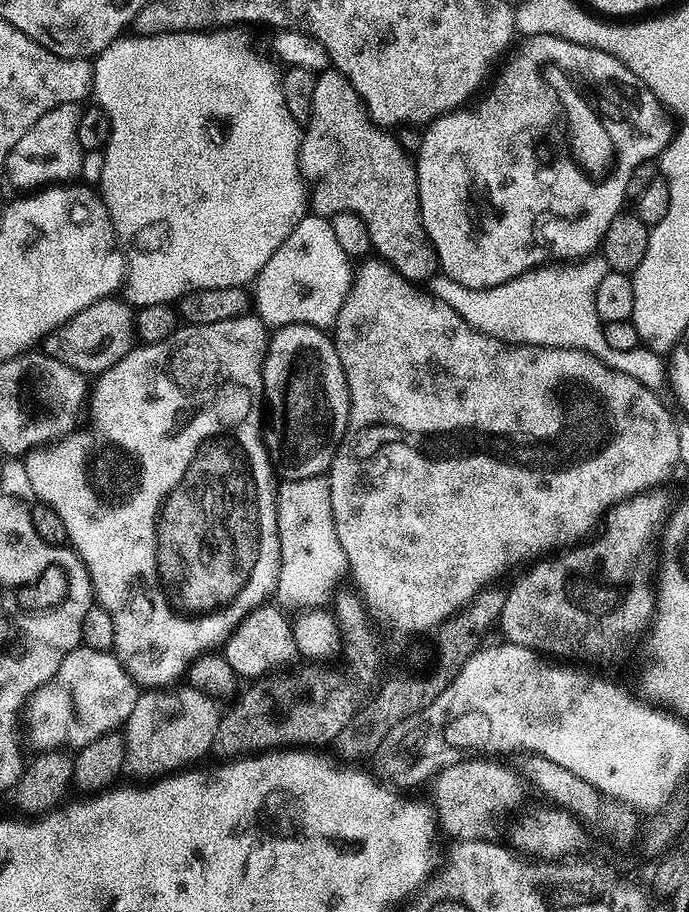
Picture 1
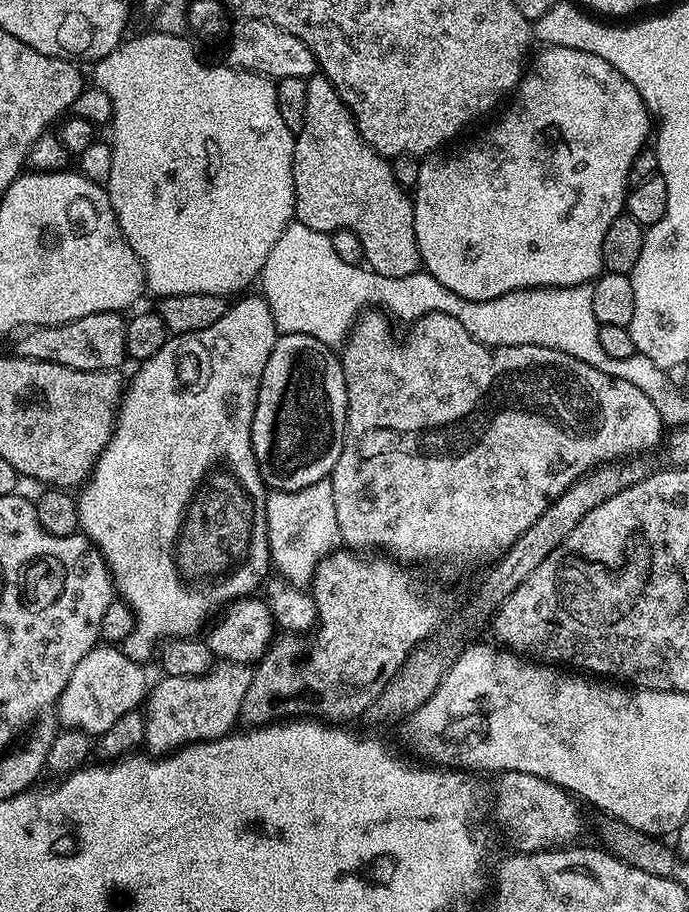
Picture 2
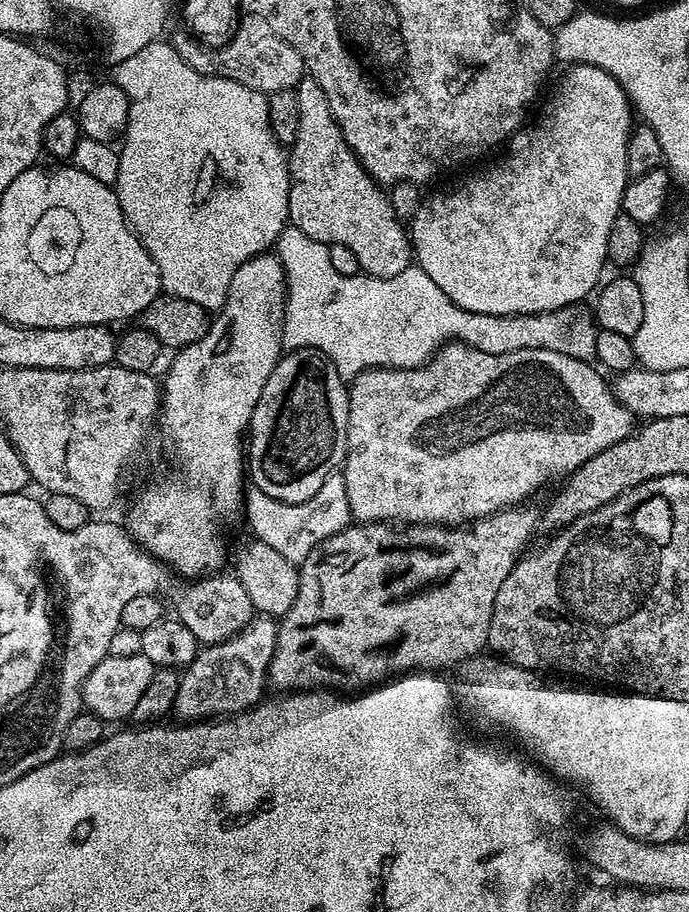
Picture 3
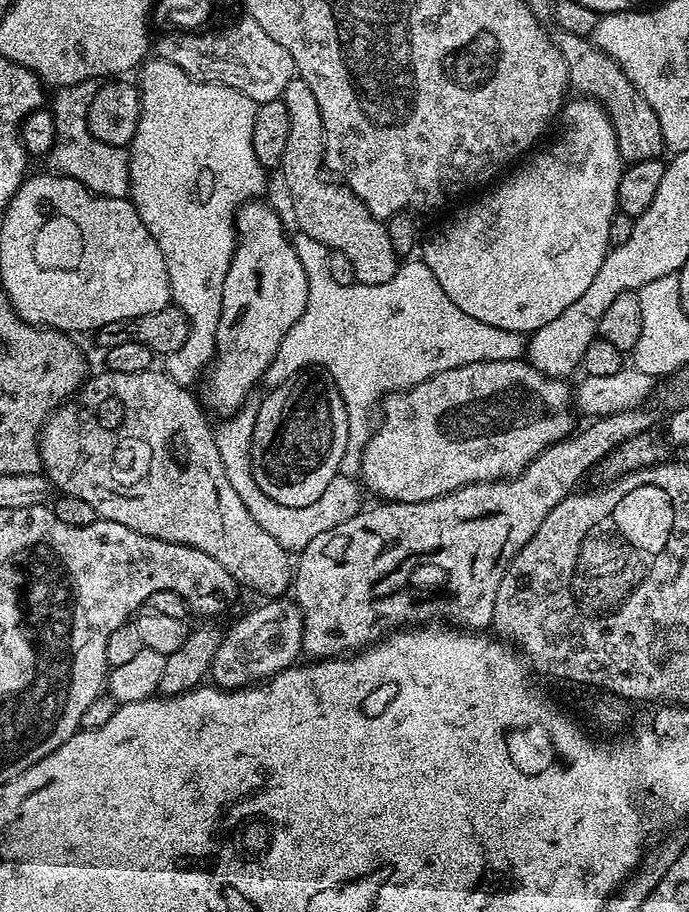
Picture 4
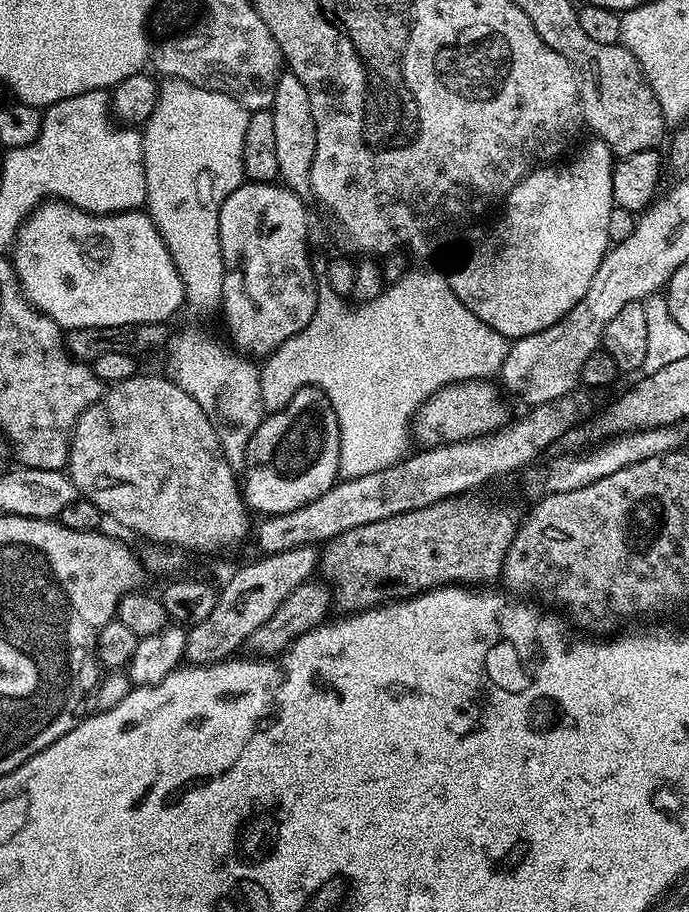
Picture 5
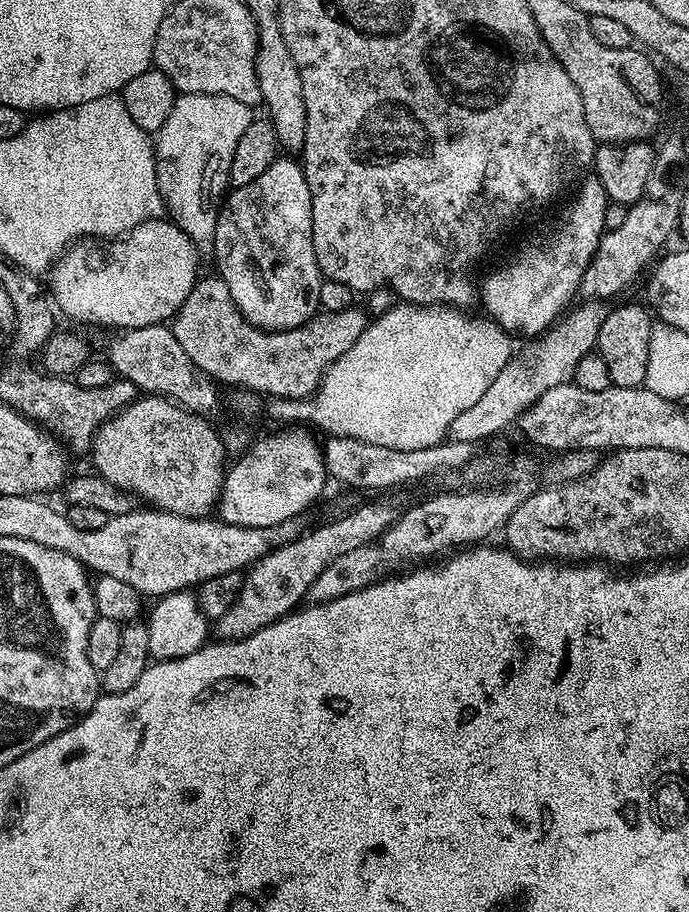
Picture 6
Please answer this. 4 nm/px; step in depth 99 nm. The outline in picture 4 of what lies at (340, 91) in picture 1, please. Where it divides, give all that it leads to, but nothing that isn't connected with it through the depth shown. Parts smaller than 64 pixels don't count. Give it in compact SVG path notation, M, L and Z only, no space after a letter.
M299 78L292 80L286 86L282 99L286 114L290 114L290 138L286 138L286 150L278 172L284 175L284 188L292 203L295 227L329 250L346 254L346 258L350 258L350 266L354 266L356 283L382 286L382 282L390 282L396 273L398 259L390 244L388 225L383 220L374 219L347 184L326 175L322 114L310 86Z

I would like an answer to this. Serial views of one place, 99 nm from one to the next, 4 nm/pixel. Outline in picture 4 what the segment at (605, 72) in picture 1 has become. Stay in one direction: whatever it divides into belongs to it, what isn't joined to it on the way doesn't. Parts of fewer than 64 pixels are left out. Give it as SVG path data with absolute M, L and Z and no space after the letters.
M591 98L580 99L584 100L569 99L562 109L564 125L560 128L560 140L554 141L545 152L537 151L535 154L529 155L515 169L517 172L505 184L497 183L495 185L497 188L493 192L478 197L473 204L468 204L461 212L454 213L424 244L423 262L426 266L430 266L434 278L438 278L438 286L442 286L442 290L446 290L446 298L450 298L450 302L454 302L454 306L458 306L458 310L462 310L462 314L470 314L470 318L478 318L478 322L486 322L486 326L498 326L507 332L521 334L537 332L539 328L546 326L546 322L554 322L554 318L558 318L558 314L562 314L562 310L566 310L573 302L578 302L578 298L582 298L582 294L586 294L590 282L594 282L594 274L598 274L598 266L602 266L602 262L608 257L610 224L618 212L616 195L618 194L622 161L614 126L610 122L604 106L597 104Z

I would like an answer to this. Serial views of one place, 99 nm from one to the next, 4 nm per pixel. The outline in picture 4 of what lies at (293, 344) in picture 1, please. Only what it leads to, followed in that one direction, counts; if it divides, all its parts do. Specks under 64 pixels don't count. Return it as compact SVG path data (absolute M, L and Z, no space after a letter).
M312 370L296 373L271 391L256 409L252 477L262 494L274 502L295 508L310 506L330 486L346 459L344 451L350 448L348 408L331 376Z

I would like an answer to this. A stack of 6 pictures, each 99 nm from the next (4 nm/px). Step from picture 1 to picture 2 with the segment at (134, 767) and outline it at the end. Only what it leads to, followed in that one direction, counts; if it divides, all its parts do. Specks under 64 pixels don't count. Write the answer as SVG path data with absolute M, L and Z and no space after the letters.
M220 662L201 676L165 675L151 685L143 709L146 728L143 747L157 757L187 744L201 740L216 740L227 736L237 727L242 698L250 686L251 671L243 664Z

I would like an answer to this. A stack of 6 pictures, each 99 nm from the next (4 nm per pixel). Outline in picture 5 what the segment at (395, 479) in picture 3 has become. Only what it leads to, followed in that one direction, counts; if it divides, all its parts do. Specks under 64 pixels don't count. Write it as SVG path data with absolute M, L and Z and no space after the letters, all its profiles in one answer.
M491 379L464 380L460 384L448 384L440 388L416 413L415 431L420 431L428 439L427 443L435 446L453 444L459 440L473 440L503 428L509 423L510 416L503 398L500 397L501 389L496 389L492 383Z

